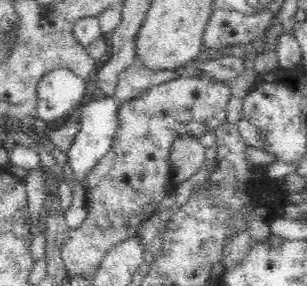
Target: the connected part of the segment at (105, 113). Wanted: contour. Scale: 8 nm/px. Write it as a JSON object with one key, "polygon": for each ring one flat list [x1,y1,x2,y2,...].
{"polygon":[[96,95,87,105,80,106,80,128,70,149,66,152,69,165,74,171,75,179,82,182,90,175,91,169,112,150,117,131,121,129,119,118,122,103,114,96]]}

